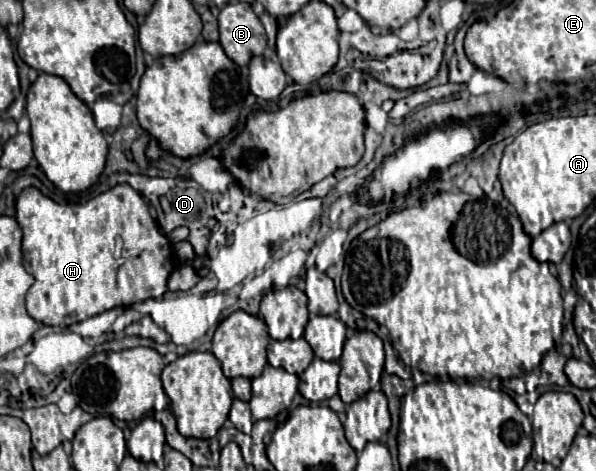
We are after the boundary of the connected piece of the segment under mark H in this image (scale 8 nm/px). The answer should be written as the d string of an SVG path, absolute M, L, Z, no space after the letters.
M128 183L116 185L76 205L60 205L42 195L36 187L28 187L18 195L16 219L23 233L24 269L34 275L34 285L26 293L26 309L30 317L42 325L68 327L118 305L162 297L166 293L166 279L176 269L172 243L150 217L142 195Z

